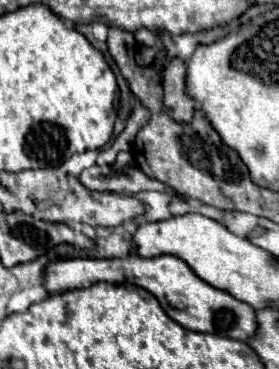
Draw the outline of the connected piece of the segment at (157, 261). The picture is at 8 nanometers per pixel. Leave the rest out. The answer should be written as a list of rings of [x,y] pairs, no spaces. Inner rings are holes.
[[[127,256],[127,258],[109,258],[109,260],[57,260],[49,262],[45,268],[45,286],[57,294],[75,288],[89,288],[95,282],[111,282],[111,284],[135,284],[149,290],[161,304],[161,308],[183,328],[195,332],[209,332],[227,336],[241,342],[251,342],[257,330],[255,308],[233,298],[229,292],[219,290],[205,280],[201,280],[185,260],[177,256]]]

